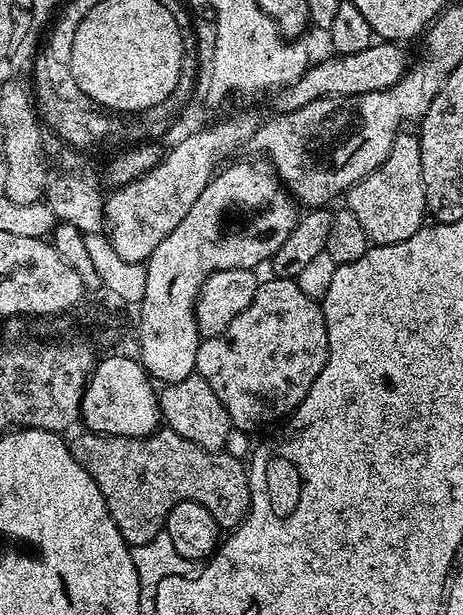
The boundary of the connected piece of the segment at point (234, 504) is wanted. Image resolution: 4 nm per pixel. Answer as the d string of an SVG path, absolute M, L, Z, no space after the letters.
M164 426L150 436L103 436L88 430L82 433L71 440L71 454L99 486L119 534L130 546L151 542L163 531L167 514L179 502L188 500L207 506L218 529L232 530L245 521L251 490L249 470L242 457L224 450L208 452Z

